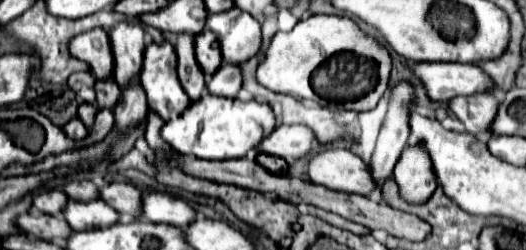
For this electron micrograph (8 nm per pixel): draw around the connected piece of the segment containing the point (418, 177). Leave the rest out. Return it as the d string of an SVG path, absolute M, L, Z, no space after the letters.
M407 145L395 165L395 181L399 185L401 197L409 203L423 203L431 197L437 187L435 173L431 173L431 163L427 163L427 153L419 145Z

